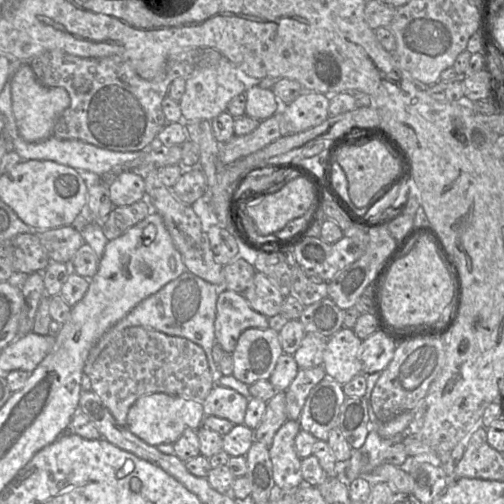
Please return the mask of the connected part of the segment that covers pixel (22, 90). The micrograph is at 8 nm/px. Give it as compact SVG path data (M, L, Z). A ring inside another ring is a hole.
M28 62L23 63L11 81L12 110L20 136L27 142L38 142L53 135L55 123L70 104L64 88L40 83Z

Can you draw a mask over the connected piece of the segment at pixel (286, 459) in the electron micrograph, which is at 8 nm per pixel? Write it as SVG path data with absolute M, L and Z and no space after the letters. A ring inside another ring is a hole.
M287 420L275 433L269 447L273 479L281 489L297 488L304 483L301 460L295 450L295 437L301 430L298 420Z

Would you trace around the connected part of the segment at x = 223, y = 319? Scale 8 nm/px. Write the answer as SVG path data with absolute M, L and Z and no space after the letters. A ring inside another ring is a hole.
M220 289L214 331L216 342L226 353L232 354L241 333L246 329L268 327L269 318L252 309L242 293Z

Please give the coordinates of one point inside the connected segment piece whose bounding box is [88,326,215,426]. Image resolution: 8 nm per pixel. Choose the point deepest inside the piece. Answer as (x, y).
(140, 361)

